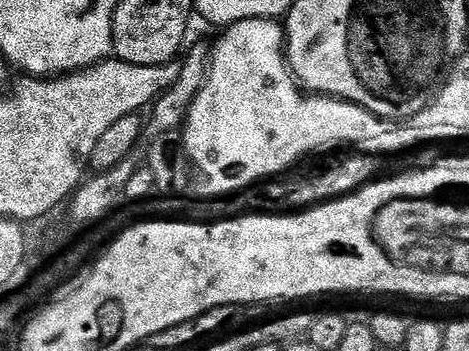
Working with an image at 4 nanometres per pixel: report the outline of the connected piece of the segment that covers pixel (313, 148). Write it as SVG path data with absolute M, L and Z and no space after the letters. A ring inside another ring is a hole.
M270 17L261 19L245 19L235 25L226 26L216 43L215 49L209 53L209 68L207 79L203 82L203 89L197 95L197 99L192 103L191 109L187 112L187 119L181 126L181 136L183 148L187 151L187 159L190 168L193 170L193 193L200 197L227 197L239 192L240 189L248 189L253 184L266 182L267 177L274 173L279 173L282 169L287 169L290 165L298 163L302 157L307 157L310 153L319 153L322 149L335 149L338 145L363 145L366 141L375 141L383 132L389 128L388 122L382 117L373 115L365 107L355 105L352 101L340 101L337 97L325 97L322 95L305 95L298 81L291 74L291 66L287 64L287 34L284 26L278 20Z

